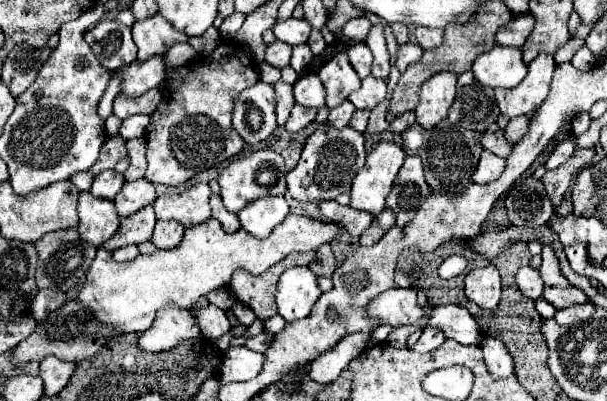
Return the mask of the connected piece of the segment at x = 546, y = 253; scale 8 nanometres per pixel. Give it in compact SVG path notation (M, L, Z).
M544 245L542 247L542 265L540 265L540 275L544 281L544 299L554 305L556 309L564 309L568 305L576 305L576 303L586 303L588 297L584 295L584 291L572 287L564 275L560 273L558 267L558 259L552 251L552 247Z

